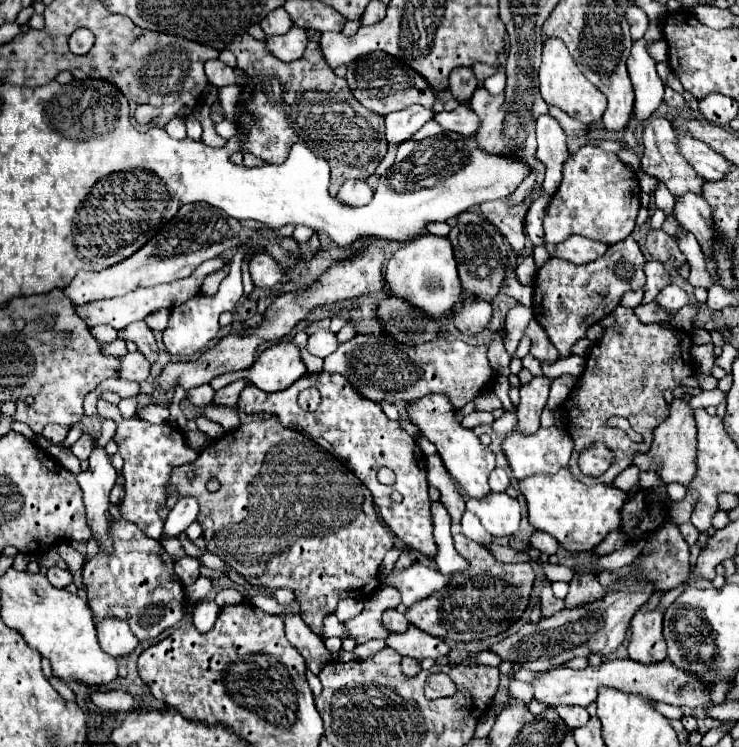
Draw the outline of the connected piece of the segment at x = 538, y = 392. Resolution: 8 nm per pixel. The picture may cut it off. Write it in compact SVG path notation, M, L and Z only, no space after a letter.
M533 376L531 382L523 384L519 388L521 392L521 402L517 406L517 430L523 434L533 434L539 428L539 416L545 408L549 388L551 388L551 378L547 376Z

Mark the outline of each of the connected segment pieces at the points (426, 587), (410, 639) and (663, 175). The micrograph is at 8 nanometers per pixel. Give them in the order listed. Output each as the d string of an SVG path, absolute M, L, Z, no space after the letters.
M411 564L409 568L401 572L391 572L383 584L393 584L399 588L403 596L405 606L413 606L419 600L425 600L441 590L445 590L445 584L449 584L449 578L443 576L437 570L429 570L427 566L421 564Z
M409 626L409 630L403 634L389 634L385 642L389 648L397 650L401 656L411 656L415 660L425 660L426 658L436 660L447 656L451 650L443 640L433 638L431 634L425 634L423 630L419 630L415 626Z
M653 118L647 120L645 130L643 130L643 146L645 146L645 154L641 158L641 168L645 174L651 174L655 178L659 178L669 192L679 198L685 192L697 192L701 194L701 182L703 178L699 174L695 174L695 170L689 166L689 162L679 154L677 150L677 138L675 132L671 128L671 122L667 118Z

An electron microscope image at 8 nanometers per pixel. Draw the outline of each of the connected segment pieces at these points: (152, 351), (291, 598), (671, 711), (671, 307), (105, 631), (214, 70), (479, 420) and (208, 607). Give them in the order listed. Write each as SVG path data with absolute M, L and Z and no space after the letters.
M133 322L133 324L129 324L125 330L121 330L121 338L133 340L137 344L139 352L149 362L155 362L155 358L157 358L157 342L153 338L151 328L145 322Z
M279 588L279 590L275 590L273 596L277 598L277 602L279 602L283 608L293 606L293 602L295 602L295 594L293 594L289 588Z
M657 702L657 710L661 710L661 714L669 720L681 720L683 718L683 710L679 706L671 706L671 704L663 704Z
M669 284L669 286L665 286L665 290L661 290L659 294L657 294L657 304L663 308L663 310L667 310L667 312L677 312L679 308L683 308L685 304L689 304L689 294L683 290L683 288L679 288L677 284Z
M101 618L97 622L97 636L101 648L111 656L131 654L139 640L129 630L129 624L121 618Z
M207 60L207 62L205 62L205 74L207 74L209 82L215 84L217 88L235 82L233 68L229 68L227 64L223 64L221 60Z
M471 412L471 414L467 414L465 418L463 418L463 426L465 428L475 428L475 426L481 426L481 424L493 424L493 416L489 414L489 412Z
M209 600L209 602L199 602L197 608L195 608L195 612L193 612L193 624L195 624L195 628L197 628L199 632L203 632L203 634L209 632L209 628L211 628L213 622L217 620L219 612L221 612L221 608L219 608L213 600Z

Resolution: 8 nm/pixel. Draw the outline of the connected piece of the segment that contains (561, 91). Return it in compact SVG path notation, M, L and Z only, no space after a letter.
M549 38L543 46L543 62L539 66L539 92L543 96L543 100L549 106L557 106L563 112L567 112L571 118L579 120L585 126L597 124L601 122L601 116L607 108L607 98L601 94L601 90L597 90L583 74L581 70L577 70L577 64L573 62L565 42L561 42L559 38Z

